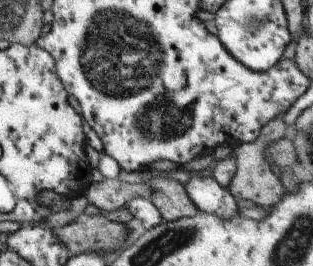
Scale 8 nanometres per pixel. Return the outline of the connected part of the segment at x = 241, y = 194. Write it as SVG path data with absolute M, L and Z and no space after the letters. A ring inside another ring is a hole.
M261 134L255 142L233 147L237 172L227 188L236 200L249 200L268 209L279 204L286 193L281 180L267 164L265 150L269 144L271 140L265 140Z

